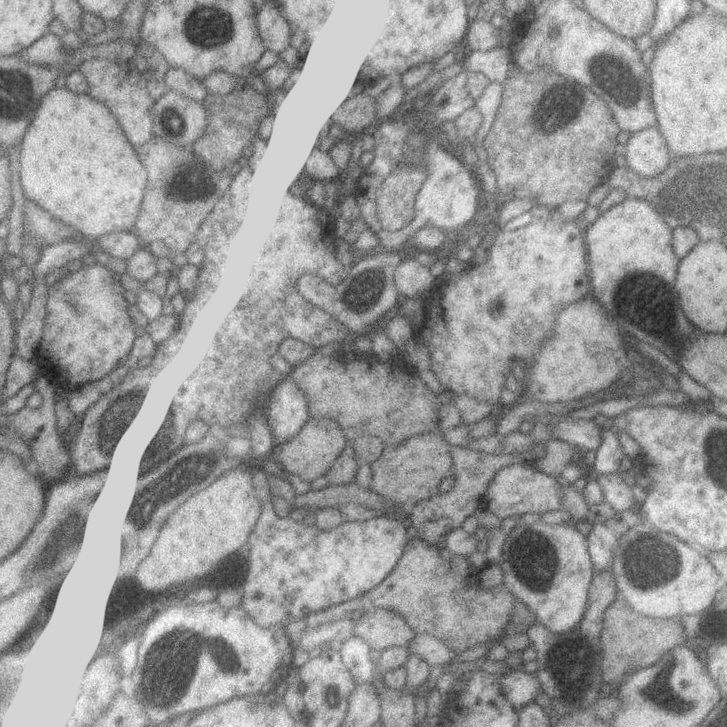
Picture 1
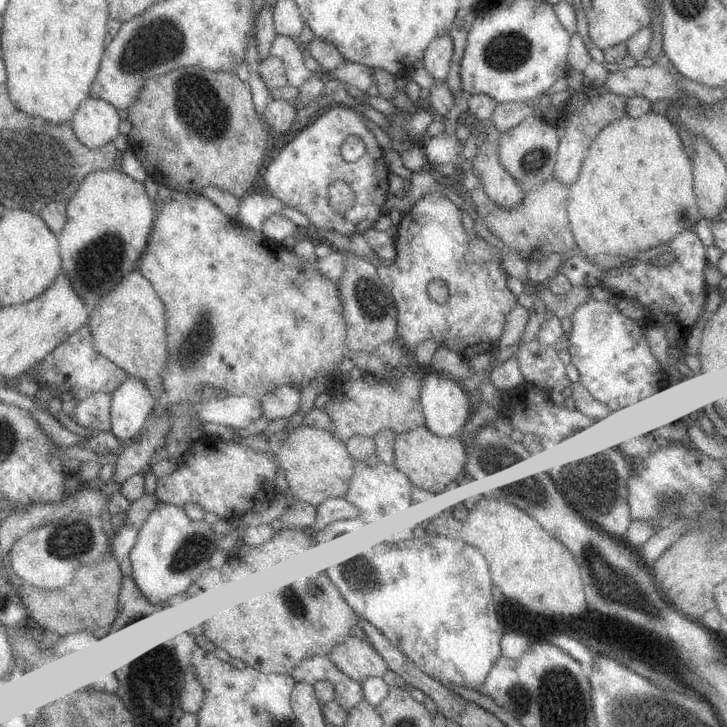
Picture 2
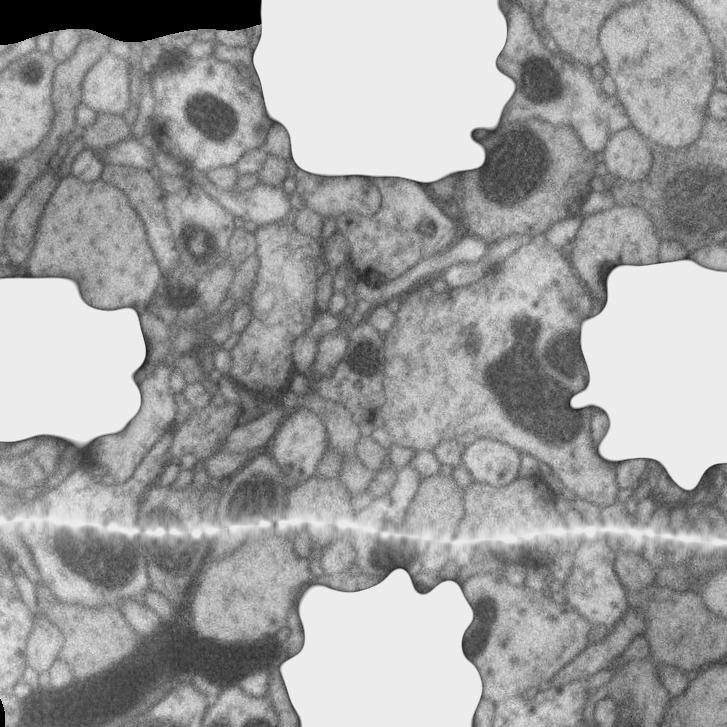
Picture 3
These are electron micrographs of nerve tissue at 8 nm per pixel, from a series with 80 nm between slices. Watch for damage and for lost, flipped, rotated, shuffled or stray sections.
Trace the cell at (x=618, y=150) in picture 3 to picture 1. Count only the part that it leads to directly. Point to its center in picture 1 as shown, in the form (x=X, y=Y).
(x=646, y=154)

